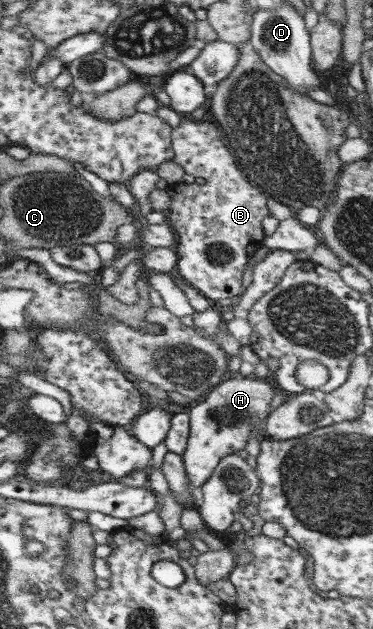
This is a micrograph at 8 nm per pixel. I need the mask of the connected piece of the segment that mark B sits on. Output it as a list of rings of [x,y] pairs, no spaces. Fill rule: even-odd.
[[[190,115],[179,117],[180,123],[173,129],[174,145],[171,146],[175,150],[174,160],[183,166],[187,174],[194,178],[203,178],[207,183],[204,185],[175,183],[167,189],[171,196],[166,212],[168,222],[177,233],[177,244],[174,246],[179,258],[177,269],[181,278],[209,299],[215,299],[216,304],[219,299],[231,299],[239,295],[243,289],[245,267],[266,240],[263,219],[269,215],[269,197],[262,192],[263,189],[241,177],[235,157],[231,149],[225,145],[217,125],[209,121],[195,120]]]

